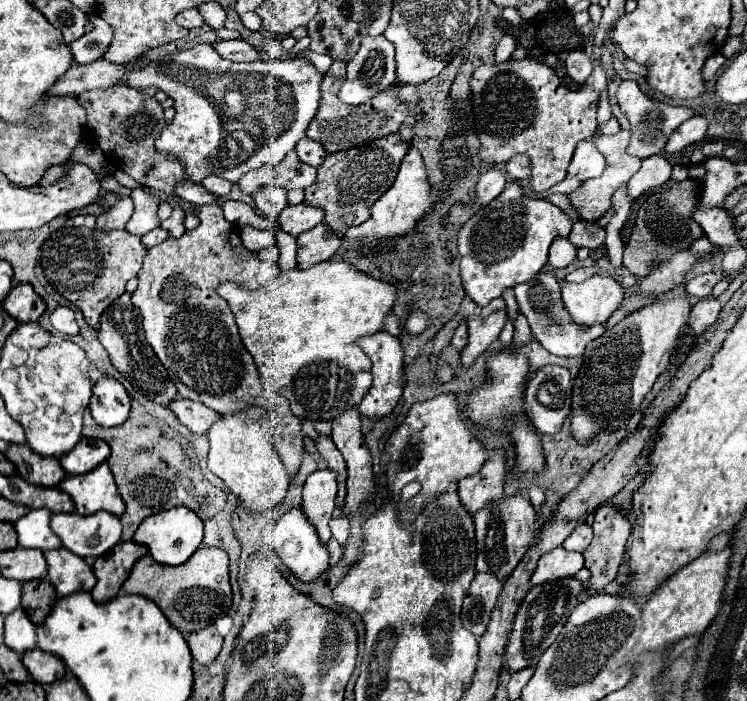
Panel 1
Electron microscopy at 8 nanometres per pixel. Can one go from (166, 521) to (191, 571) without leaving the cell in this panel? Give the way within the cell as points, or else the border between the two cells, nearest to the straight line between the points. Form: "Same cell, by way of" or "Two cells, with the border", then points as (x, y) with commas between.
Two cells, with the border (149, 553), (160, 564), (179, 566), (180, 564), (185, 564), (201, 547)

